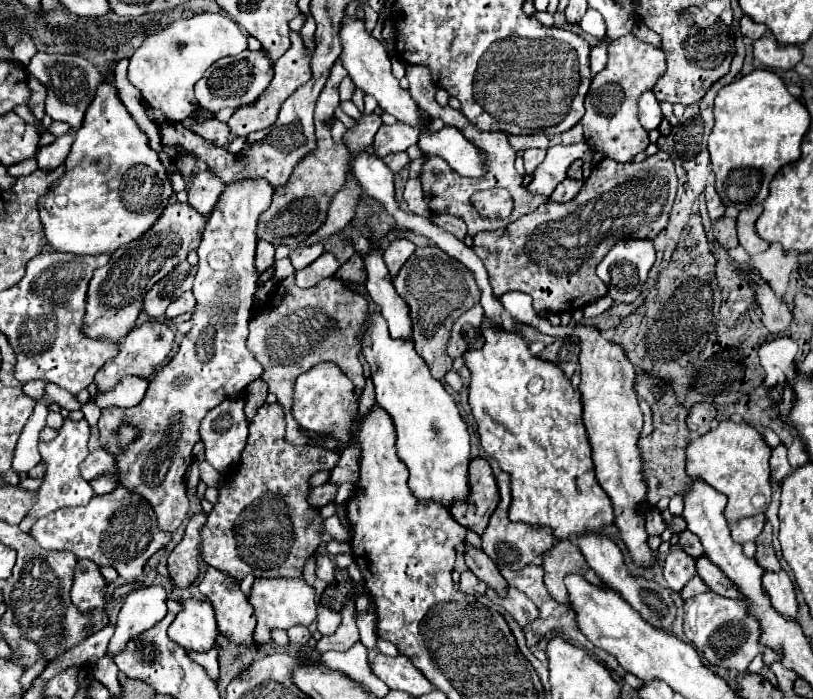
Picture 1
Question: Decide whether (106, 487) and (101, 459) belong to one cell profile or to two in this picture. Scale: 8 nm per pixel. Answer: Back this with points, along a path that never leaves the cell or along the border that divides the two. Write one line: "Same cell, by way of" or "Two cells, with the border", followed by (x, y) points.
Two cells, with the border (89, 482), (92, 479), (99, 477), (100, 475), (107, 475), (114, 478)

